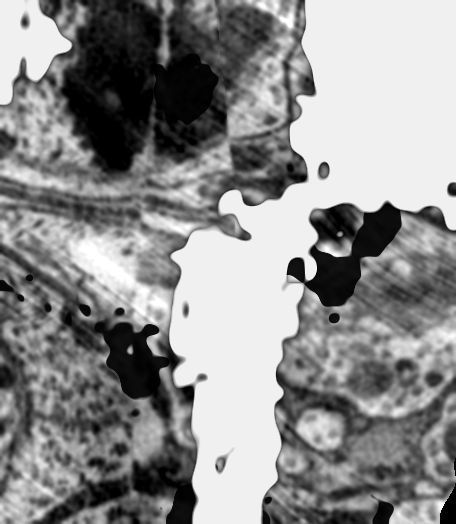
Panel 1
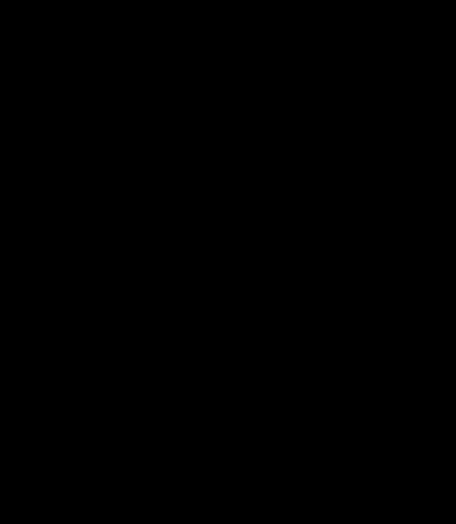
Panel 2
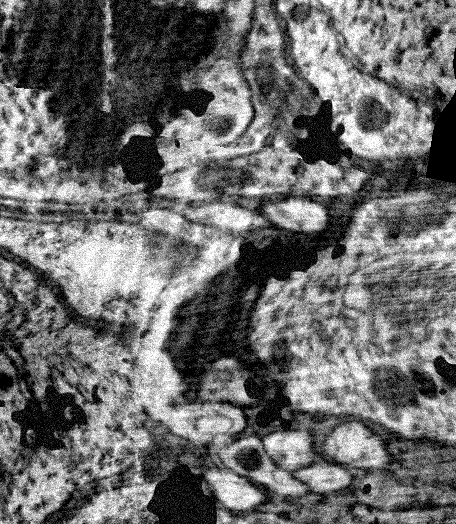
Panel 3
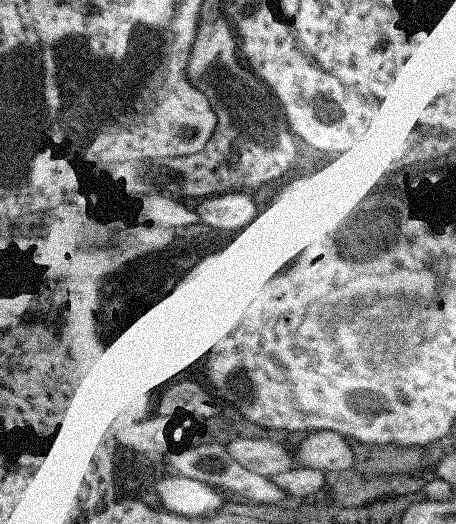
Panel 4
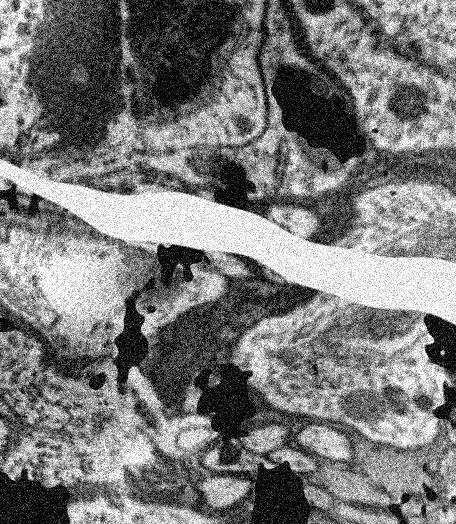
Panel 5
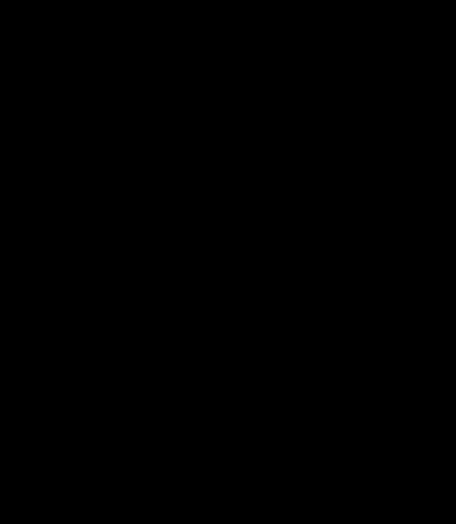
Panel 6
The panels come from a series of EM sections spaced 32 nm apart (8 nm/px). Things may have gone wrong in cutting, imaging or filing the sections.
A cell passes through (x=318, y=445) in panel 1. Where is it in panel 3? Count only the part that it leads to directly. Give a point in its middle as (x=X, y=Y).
(x=354, y=444)

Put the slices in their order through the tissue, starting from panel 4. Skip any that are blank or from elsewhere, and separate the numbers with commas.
4, 3, 5, 1

